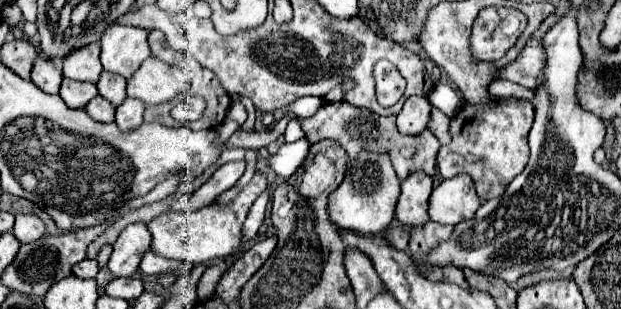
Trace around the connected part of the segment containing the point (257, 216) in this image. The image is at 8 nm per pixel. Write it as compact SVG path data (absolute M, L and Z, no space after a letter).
M269 191L261 193L259 199L253 203L253 207L249 209L249 215L243 223L243 237L245 239L253 239L257 235L257 229L261 227L263 223L263 217L265 217L265 207L267 207L267 201L269 201Z

